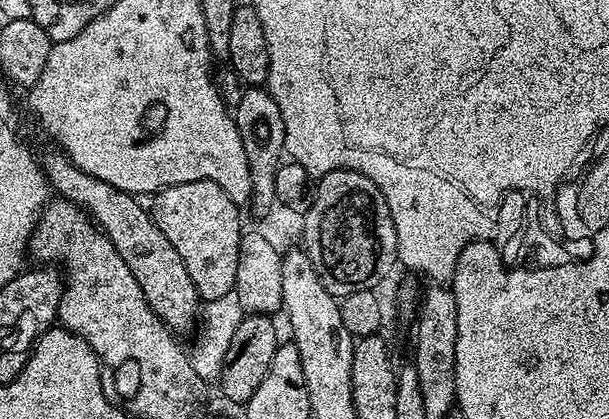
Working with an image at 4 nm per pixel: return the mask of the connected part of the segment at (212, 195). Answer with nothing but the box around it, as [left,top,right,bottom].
[153,180,245,303]

